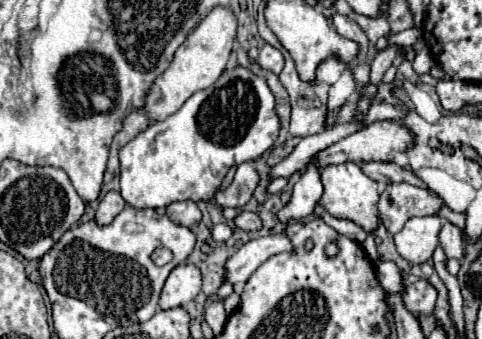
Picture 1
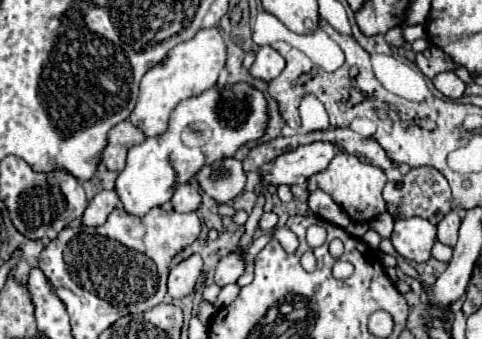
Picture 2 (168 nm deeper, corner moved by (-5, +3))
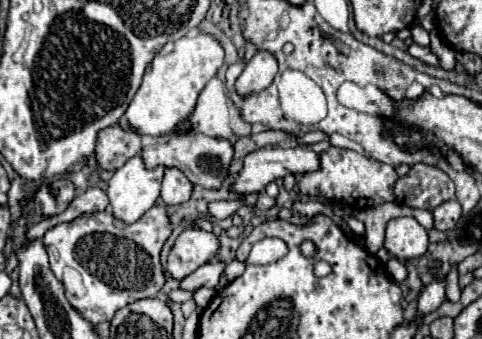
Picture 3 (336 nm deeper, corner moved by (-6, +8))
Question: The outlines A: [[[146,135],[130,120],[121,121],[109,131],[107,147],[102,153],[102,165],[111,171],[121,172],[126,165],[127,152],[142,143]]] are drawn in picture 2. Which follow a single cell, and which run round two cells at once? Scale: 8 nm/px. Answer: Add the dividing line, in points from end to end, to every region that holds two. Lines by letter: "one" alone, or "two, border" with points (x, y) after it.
A: one

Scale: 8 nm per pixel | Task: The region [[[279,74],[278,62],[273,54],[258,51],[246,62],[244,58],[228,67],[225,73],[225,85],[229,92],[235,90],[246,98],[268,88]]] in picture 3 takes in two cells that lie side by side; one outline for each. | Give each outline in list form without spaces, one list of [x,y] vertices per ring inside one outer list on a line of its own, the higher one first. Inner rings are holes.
[[[256,52],[245,65],[235,83],[235,91],[242,98],[262,92],[275,81],[275,76],[279,74],[278,62],[270,52]]]
[[[242,58],[237,63],[228,67],[225,73],[225,85],[227,86],[229,92],[235,90],[236,80],[238,79],[238,76],[242,74],[242,70],[244,70],[246,63],[246,60]]]

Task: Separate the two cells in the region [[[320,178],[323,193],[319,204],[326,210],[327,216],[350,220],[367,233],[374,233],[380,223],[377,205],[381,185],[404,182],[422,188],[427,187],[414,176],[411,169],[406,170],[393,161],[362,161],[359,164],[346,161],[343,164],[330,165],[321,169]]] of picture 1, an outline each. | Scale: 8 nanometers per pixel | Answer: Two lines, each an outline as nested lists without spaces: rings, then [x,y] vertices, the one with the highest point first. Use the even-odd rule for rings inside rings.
[[[348,161],[321,169],[320,178],[323,193],[319,204],[326,210],[327,216],[331,215],[334,218],[350,220],[354,224],[358,224],[367,233],[376,231],[380,223],[377,205],[381,184],[376,183],[373,178],[369,178],[360,169],[359,164]]]
[[[362,161],[359,166],[369,178],[373,178],[376,183],[382,186],[388,183],[404,182],[414,186],[421,186],[422,188],[427,187],[424,182],[414,176],[411,169],[406,170],[393,161]]]

